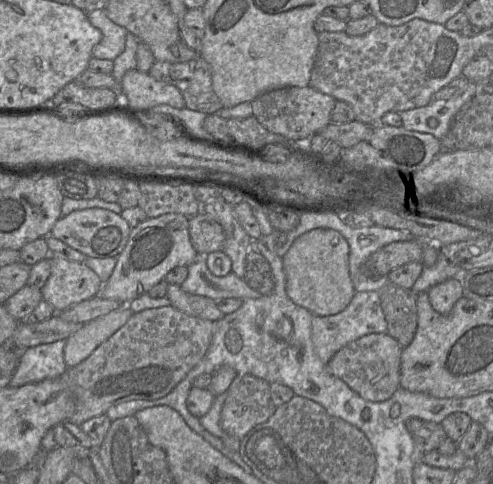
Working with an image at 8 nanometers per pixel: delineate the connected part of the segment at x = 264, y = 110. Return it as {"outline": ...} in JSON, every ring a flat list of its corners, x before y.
{"outline":[[308,85,268,91,254,99,251,104,253,115,268,130,290,141,307,141,331,123,331,114,336,100]]}

